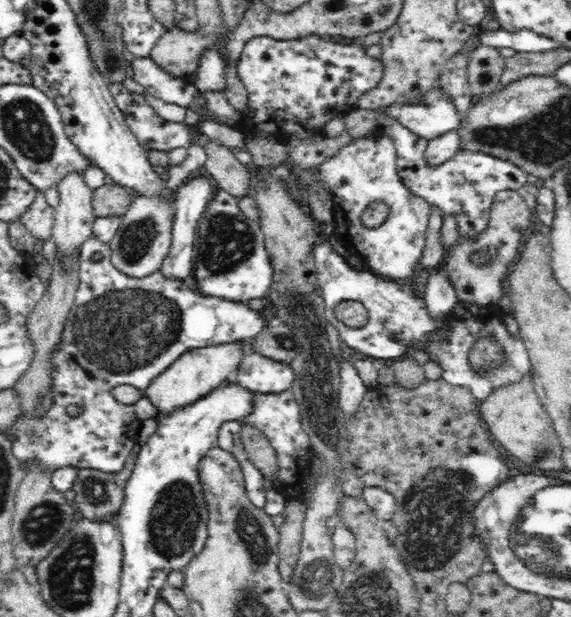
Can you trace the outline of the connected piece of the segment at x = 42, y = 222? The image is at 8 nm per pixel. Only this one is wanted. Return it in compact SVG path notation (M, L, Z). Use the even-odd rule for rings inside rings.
M37 191L31 207L20 216L19 220L33 237L45 242L52 239L52 231L55 225L54 217L55 208L49 205L44 192Z

